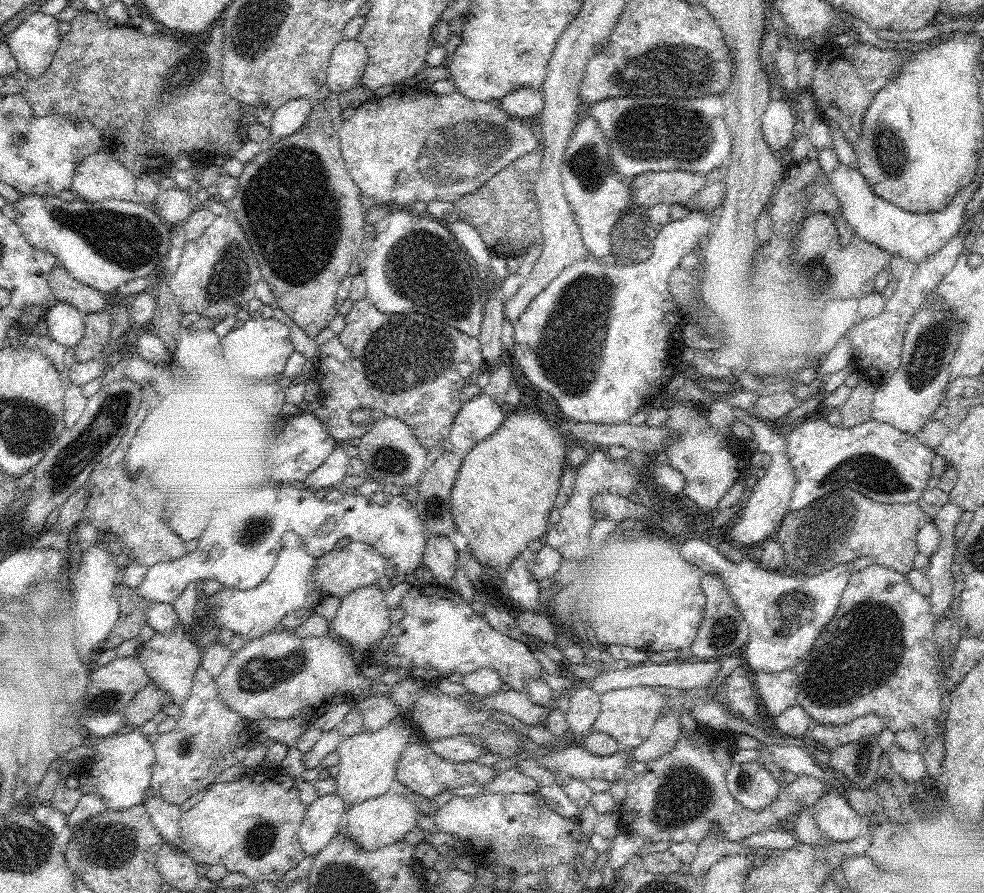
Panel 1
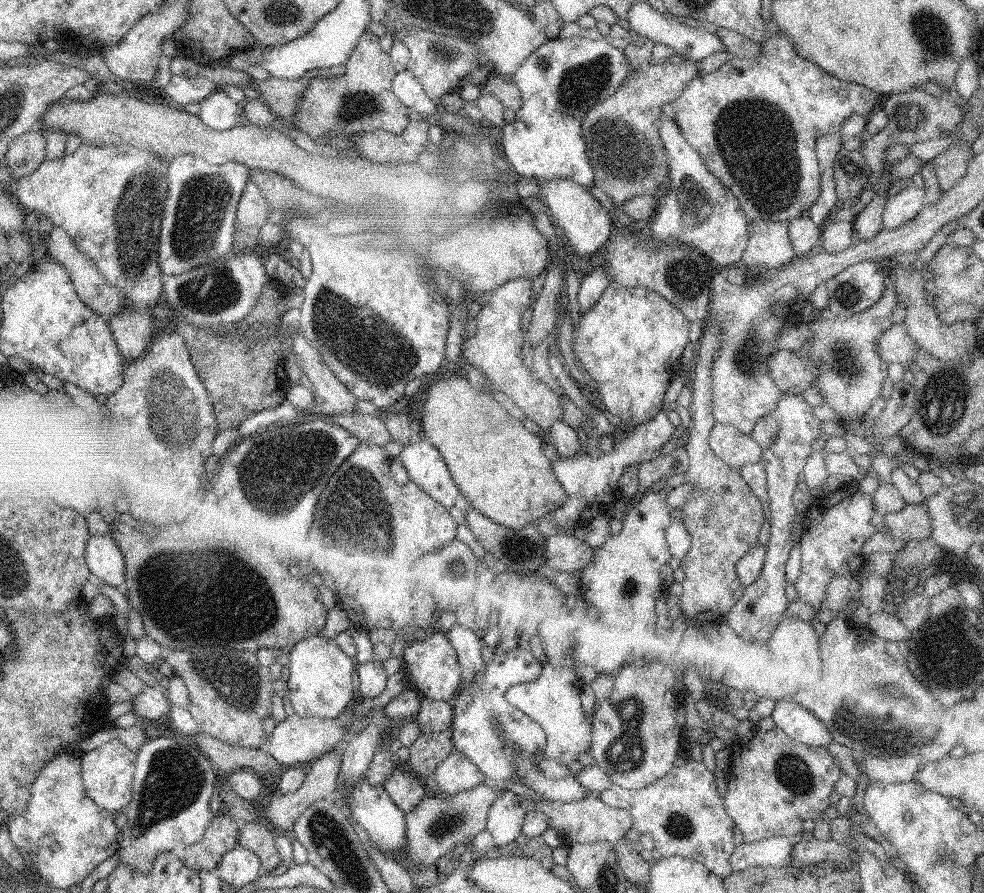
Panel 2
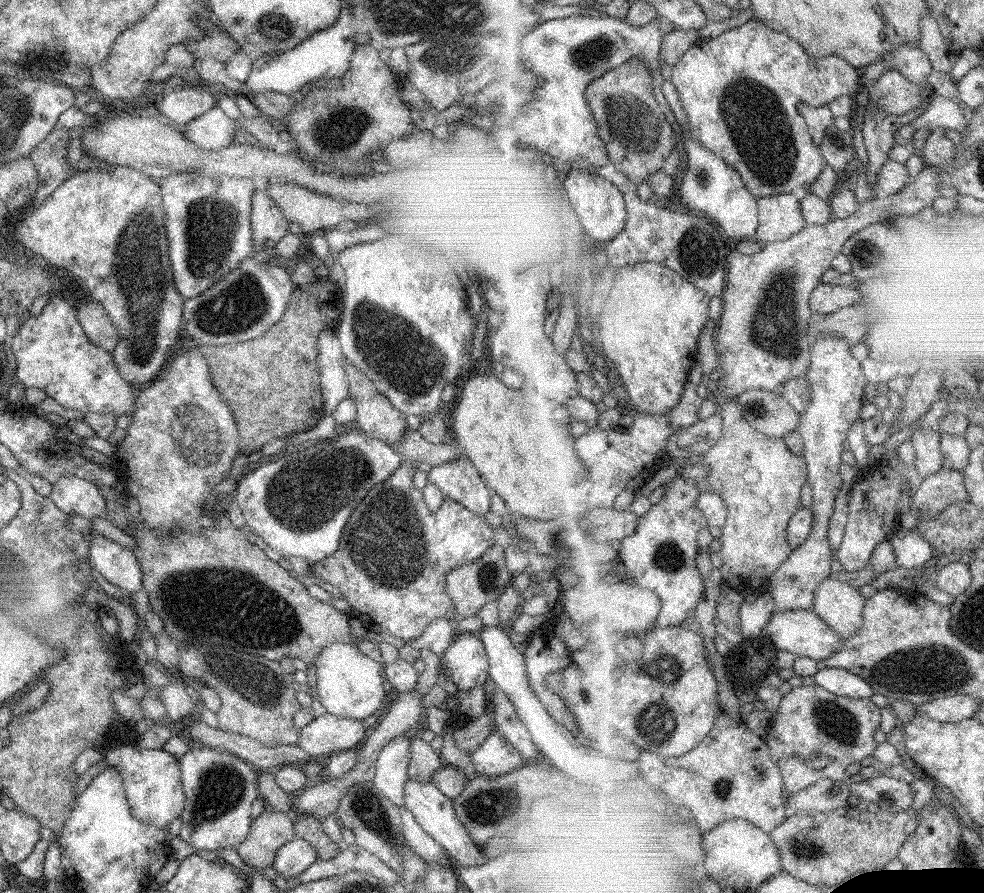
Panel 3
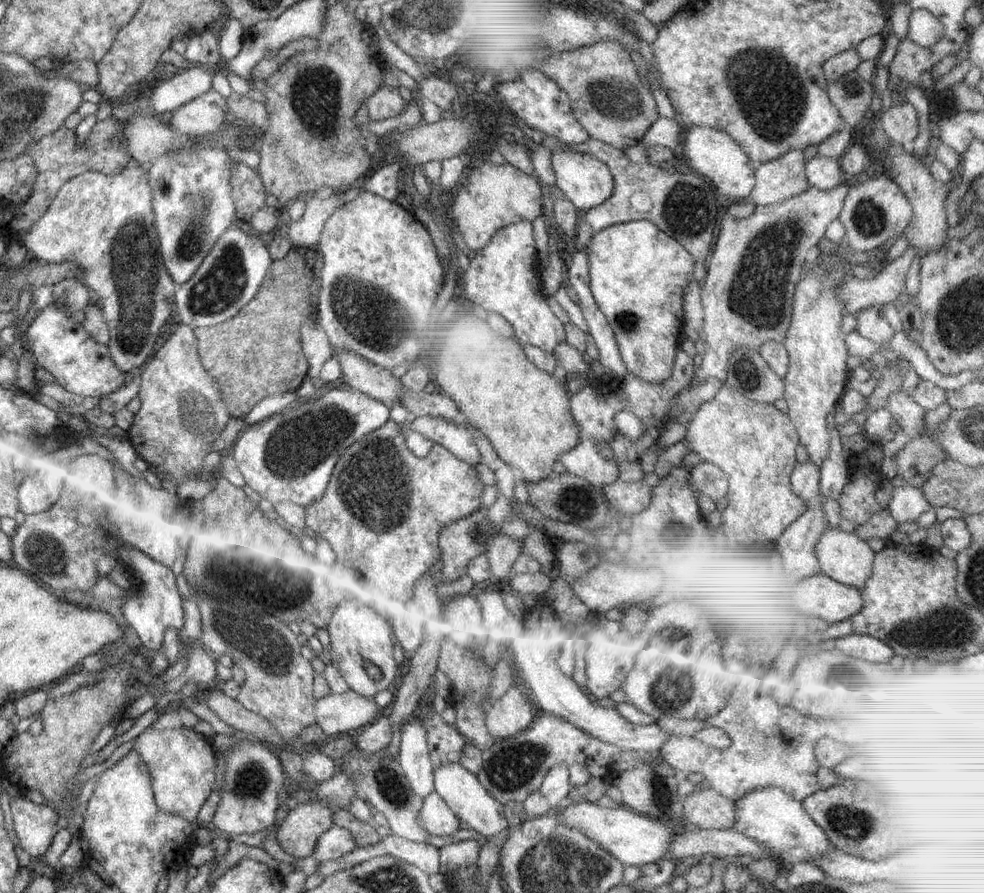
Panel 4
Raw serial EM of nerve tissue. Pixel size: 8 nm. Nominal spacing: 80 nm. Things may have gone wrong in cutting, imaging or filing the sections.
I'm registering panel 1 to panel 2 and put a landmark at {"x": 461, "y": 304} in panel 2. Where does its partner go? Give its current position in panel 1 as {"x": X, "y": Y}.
{"x": 637, "y": 426}

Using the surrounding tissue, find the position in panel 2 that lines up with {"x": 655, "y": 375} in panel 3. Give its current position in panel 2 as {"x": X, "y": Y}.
{"x": 629, "y": 396}

